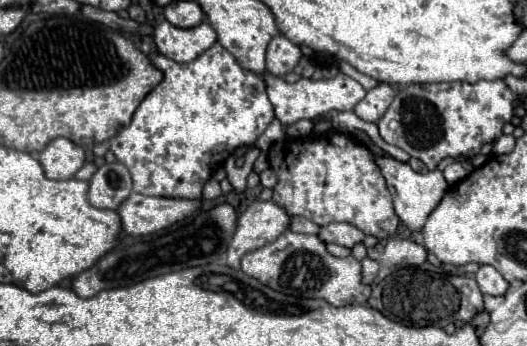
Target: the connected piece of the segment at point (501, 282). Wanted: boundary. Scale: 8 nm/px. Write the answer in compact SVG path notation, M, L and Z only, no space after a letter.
M481 265L475 277L477 277L477 285L479 285L481 293L503 295L503 291L507 291L507 287L509 287L509 283L501 277L501 273L491 265Z

